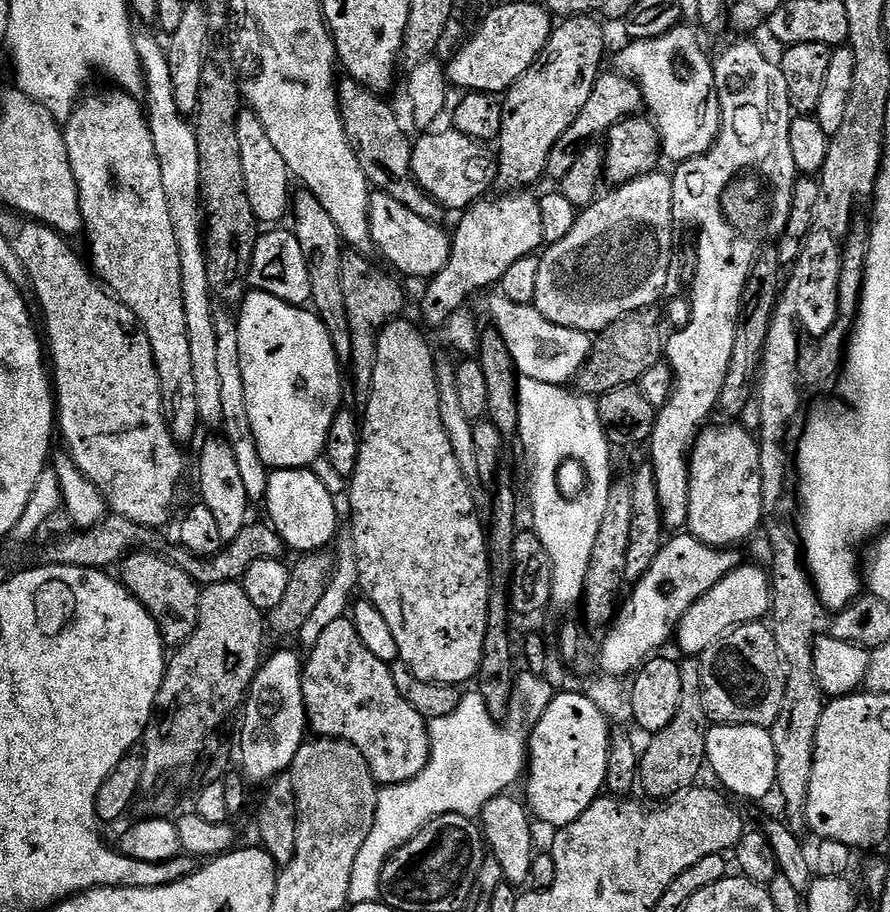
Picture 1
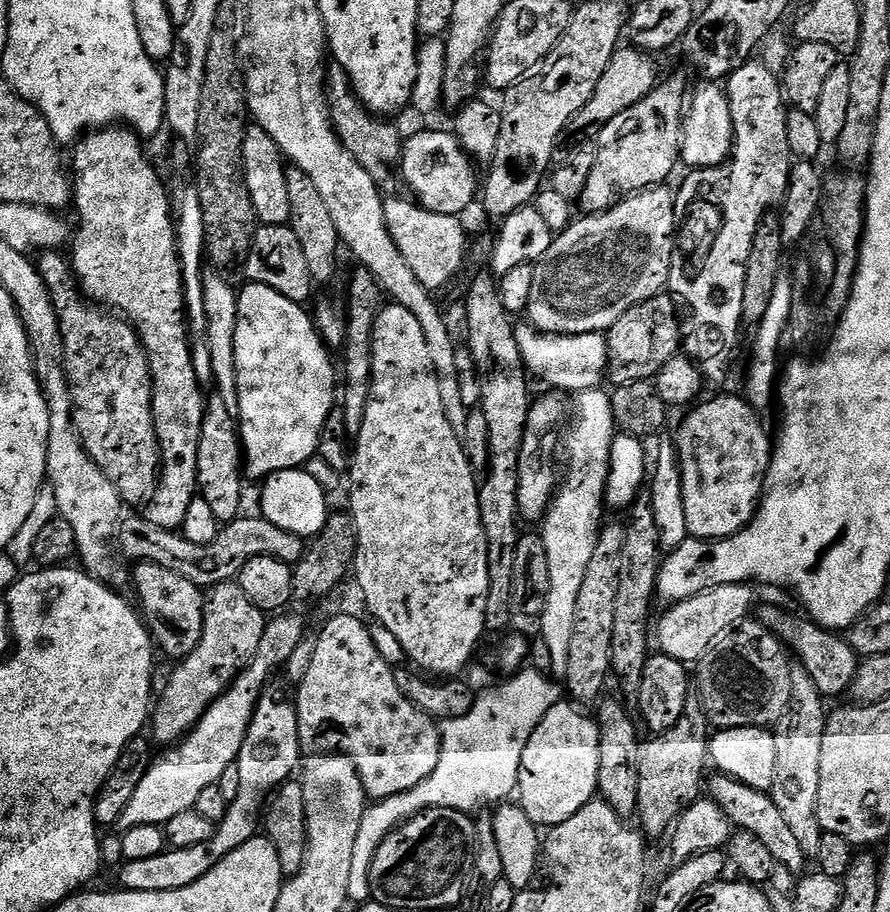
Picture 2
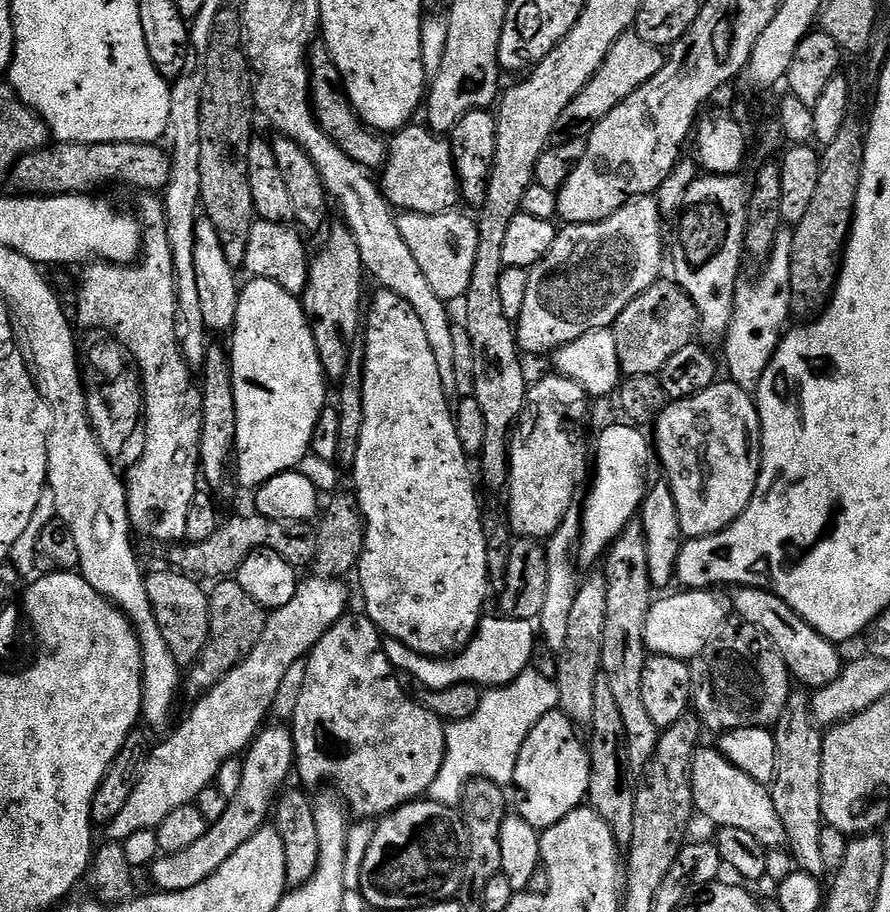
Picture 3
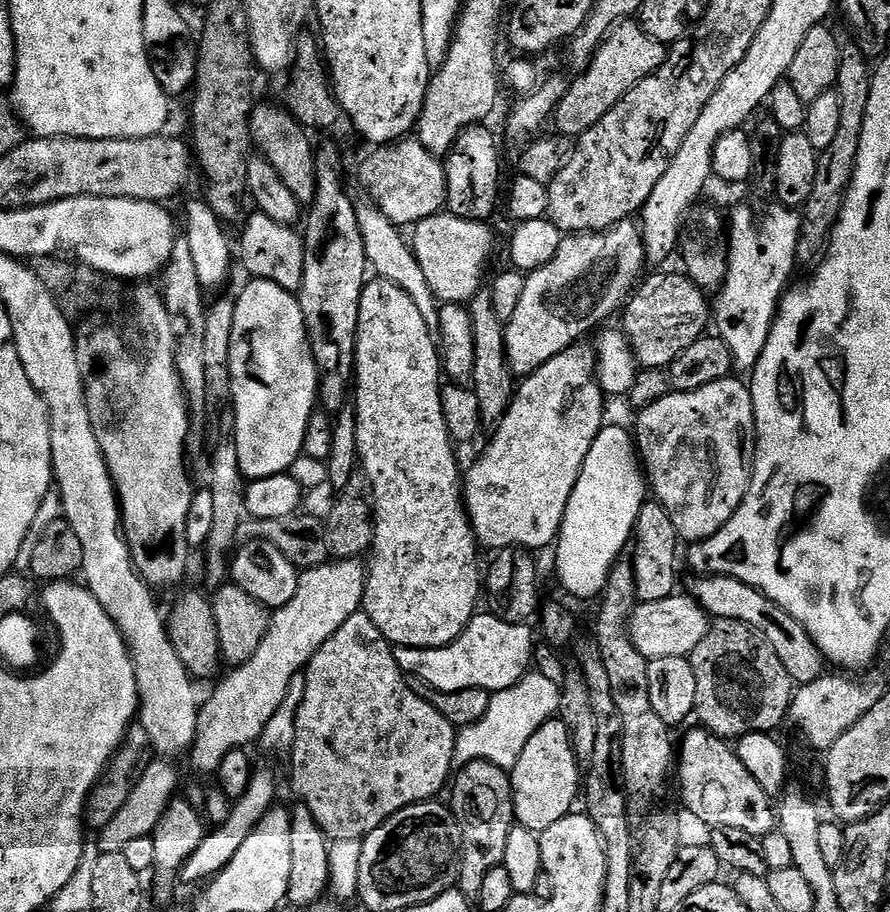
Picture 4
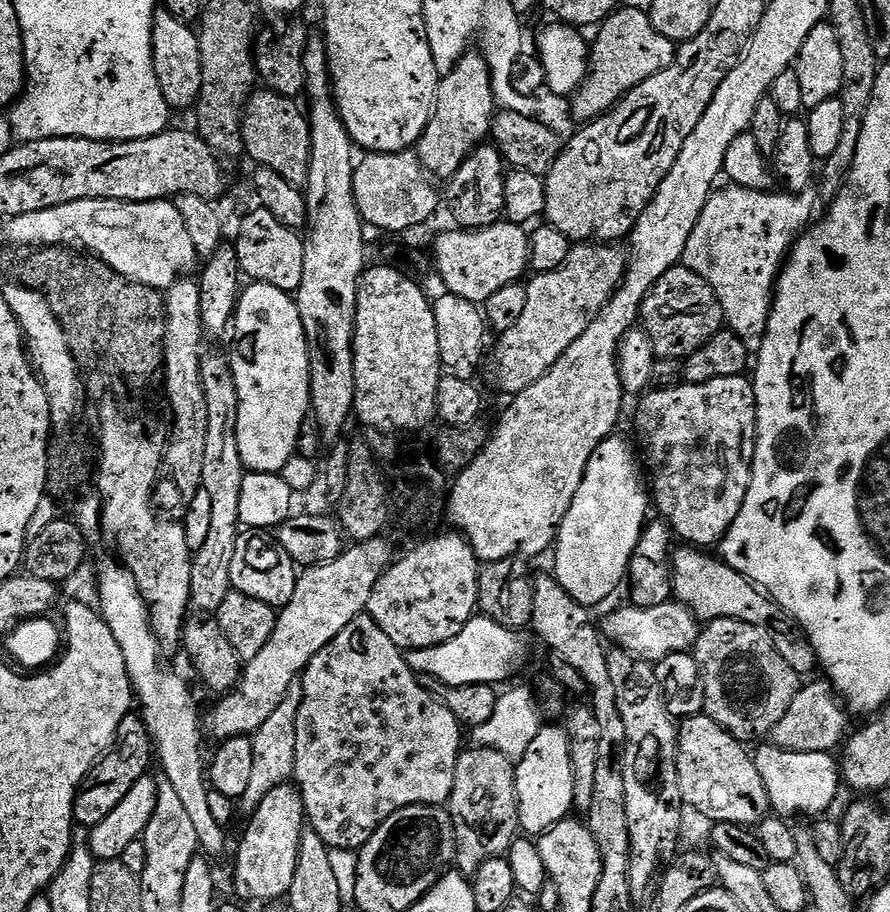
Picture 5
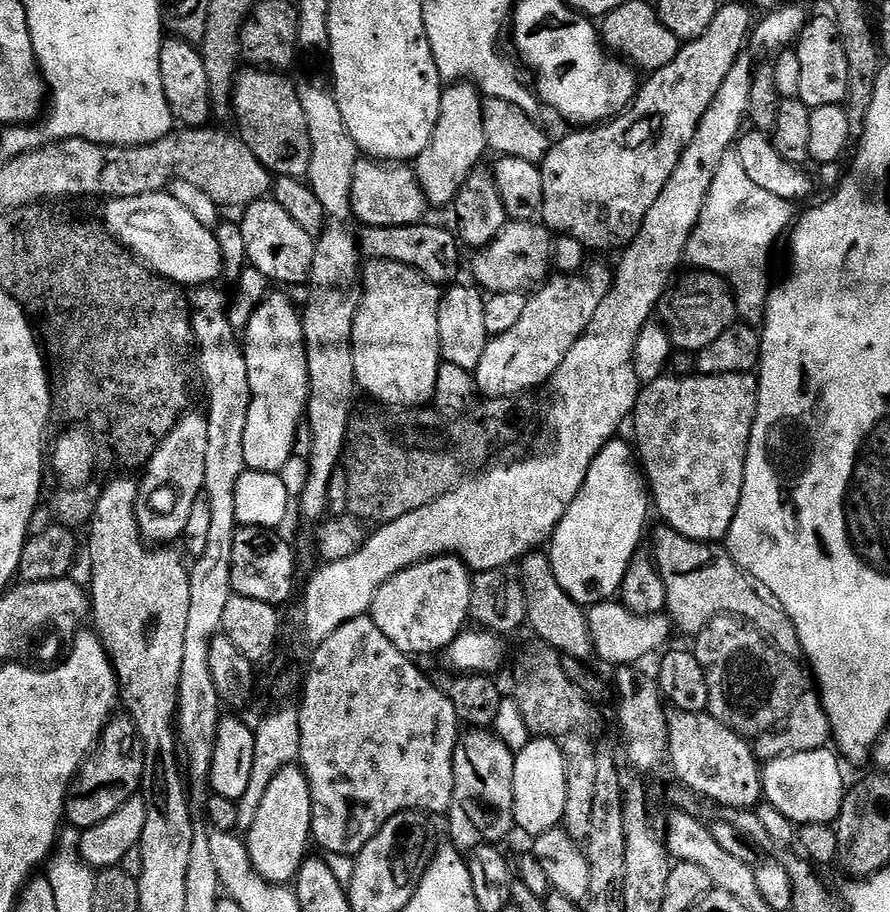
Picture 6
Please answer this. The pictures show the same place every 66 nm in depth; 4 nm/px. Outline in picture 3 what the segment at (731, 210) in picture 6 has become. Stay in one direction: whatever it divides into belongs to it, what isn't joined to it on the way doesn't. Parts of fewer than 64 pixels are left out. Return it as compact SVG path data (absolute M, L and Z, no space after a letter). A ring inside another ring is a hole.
M781 230L774 242L774 250L770 254L768 263L759 269L760 277L757 280L750 281L749 284L741 283L736 289L734 310L730 318L728 332L724 336L722 351L724 351L724 360L728 363L727 379L747 392L755 393L756 388L759 387L762 382L762 376L766 374L766 366L770 366L780 341L790 324L790 317L792 316L792 295L790 294L791 249L791 231Z

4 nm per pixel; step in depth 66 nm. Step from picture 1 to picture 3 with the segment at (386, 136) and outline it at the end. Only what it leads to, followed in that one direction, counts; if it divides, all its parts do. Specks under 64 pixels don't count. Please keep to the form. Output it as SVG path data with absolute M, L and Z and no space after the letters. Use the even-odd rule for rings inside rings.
M313 39L311 46L308 47L306 63L312 113L316 116L317 124L332 139L334 146L338 146L338 150L345 152L354 162L369 170L383 169L384 163L388 160L388 145L385 137L379 132L373 132L354 110L350 98L344 93L344 80L340 76L338 66L330 50L324 45L323 39Z

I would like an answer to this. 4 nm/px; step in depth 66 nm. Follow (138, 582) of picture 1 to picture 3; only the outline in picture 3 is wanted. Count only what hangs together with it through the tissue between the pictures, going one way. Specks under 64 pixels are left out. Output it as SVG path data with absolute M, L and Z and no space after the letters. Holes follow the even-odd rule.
M175 570L167 571L147 573L146 594L150 594L150 606L154 606L158 630L162 630L162 638L166 638L170 654L174 654L174 662L178 662L181 669L188 670L198 662L210 638L209 593L199 579Z

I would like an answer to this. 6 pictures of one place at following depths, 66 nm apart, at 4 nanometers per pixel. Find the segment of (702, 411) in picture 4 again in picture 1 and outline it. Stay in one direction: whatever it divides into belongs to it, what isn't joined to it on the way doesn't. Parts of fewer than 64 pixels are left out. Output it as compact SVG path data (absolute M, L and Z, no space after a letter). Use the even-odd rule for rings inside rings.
M724 422L705 427L688 461L690 470L690 518L687 531L704 544L721 550L740 546L743 540L748 540L756 531L761 531L765 519L764 499L762 498L762 458L760 457L759 439L740 422Z

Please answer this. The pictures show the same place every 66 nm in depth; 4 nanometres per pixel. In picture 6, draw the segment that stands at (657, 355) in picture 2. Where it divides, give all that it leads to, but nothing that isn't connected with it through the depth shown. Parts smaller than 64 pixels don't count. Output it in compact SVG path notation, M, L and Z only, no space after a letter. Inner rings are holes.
M688 270L684 277L668 285L658 307L658 320L668 332L673 349L684 354L701 352L714 338L737 323L736 298L725 281L711 272Z

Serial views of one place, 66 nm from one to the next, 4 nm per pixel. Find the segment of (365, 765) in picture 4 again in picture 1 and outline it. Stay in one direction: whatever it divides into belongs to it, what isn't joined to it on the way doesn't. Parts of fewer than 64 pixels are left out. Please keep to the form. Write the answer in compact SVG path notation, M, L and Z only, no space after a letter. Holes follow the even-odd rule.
M351 619L332 621L319 635L318 644L307 653L303 665L304 709L308 715L308 727L317 737L344 740L357 748L362 758L366 758L377 785L410 782L410 778L422 774L430 758L429 721L424 720L422 714L418 714L418 710L414 710L414 706L410 706L410 702L402 698L402 694L398 694L398 686L394 686L391 667L379 661L366 648Z

